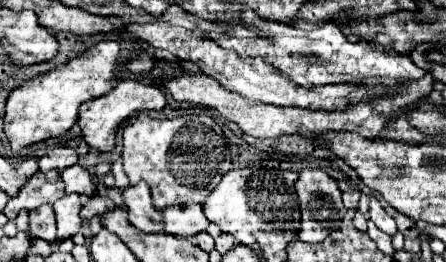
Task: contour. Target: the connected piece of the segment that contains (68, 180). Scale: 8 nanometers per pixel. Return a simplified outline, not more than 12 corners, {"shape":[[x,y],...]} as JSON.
{"shape":[[80,164],[62,172],[66,194],[96,196],[94,176]]}

